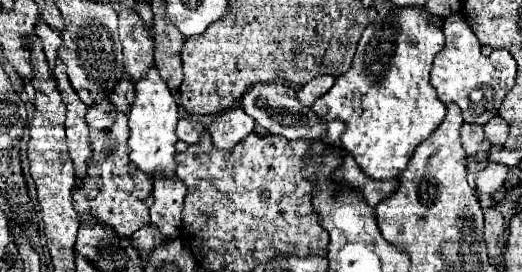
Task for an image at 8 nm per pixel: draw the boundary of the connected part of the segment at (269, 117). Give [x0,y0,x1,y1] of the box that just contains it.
[240,82,344,144]

